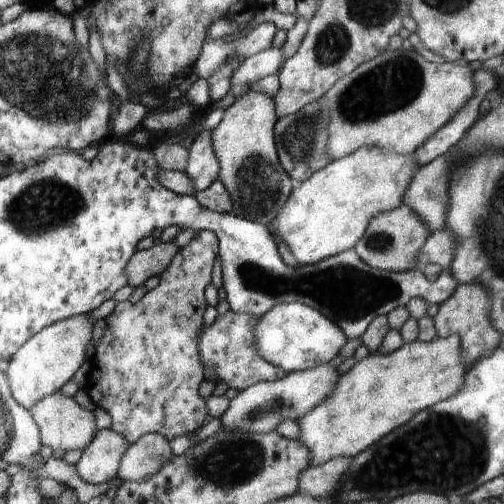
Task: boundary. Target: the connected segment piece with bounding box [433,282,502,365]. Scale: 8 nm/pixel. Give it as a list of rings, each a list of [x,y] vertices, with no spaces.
[[[458,284],[454,294],[440,305],[438,314],[433,317],[438,337],[446,338],[456,334],[462,340],[462,358],[466,364],[472,365],[492,353],[500,344],[502,334],[490,322],[490,308],[490,294],[480,284]]]

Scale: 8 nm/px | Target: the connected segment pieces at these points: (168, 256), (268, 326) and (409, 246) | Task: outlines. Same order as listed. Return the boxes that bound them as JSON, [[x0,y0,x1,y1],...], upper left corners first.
[[126,242,179,288],[254,302,346,373],[353,204,432,272]]

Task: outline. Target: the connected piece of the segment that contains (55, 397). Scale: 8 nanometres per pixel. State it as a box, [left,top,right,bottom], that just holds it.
[31,392,96,452]

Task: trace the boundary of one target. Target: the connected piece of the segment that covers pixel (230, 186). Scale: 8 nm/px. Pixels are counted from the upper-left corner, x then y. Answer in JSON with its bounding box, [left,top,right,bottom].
[212,90,293,226]

